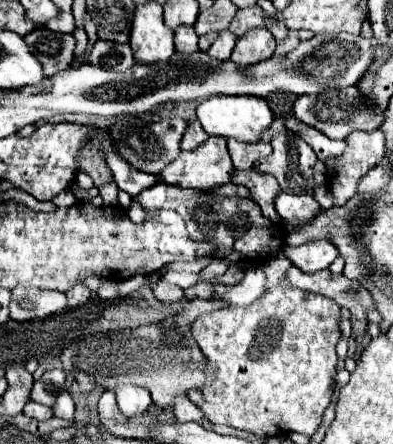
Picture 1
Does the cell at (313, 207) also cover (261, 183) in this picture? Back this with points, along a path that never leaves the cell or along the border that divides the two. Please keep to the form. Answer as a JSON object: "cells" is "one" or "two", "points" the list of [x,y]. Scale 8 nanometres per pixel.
{"cells":"two","points":[[281,191],[281,193],[278,193],[277,198],[274,199],[274,207],[276,208],[278,215],[280,215],[280,217],[283,219],[283,223]]}

